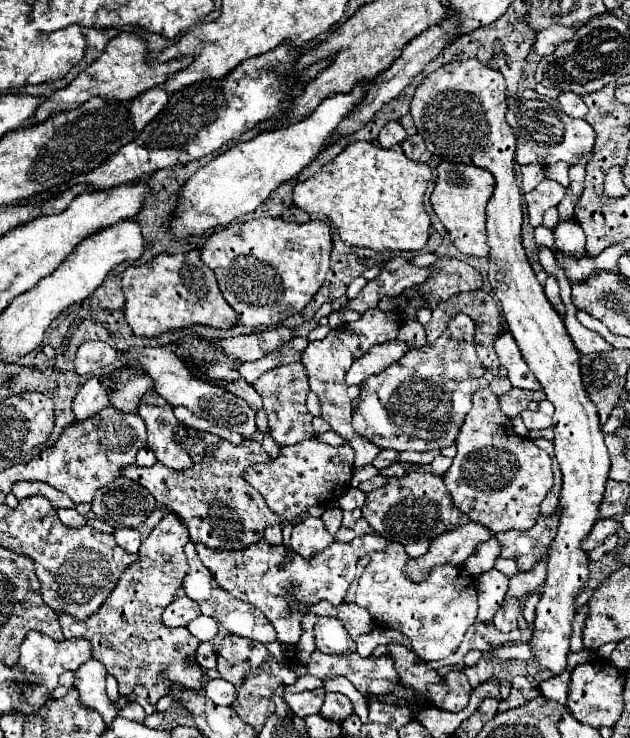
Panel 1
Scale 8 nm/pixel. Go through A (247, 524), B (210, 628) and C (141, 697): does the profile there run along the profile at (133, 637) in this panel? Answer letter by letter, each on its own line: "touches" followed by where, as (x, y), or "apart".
A: touches (178, 517)
B: touches (193, 635)
C: touches (147, 692)

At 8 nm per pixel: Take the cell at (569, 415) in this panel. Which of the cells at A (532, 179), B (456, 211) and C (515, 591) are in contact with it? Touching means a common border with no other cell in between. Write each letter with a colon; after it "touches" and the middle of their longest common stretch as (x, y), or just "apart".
A: touches (519, 186)
B: touches (488, 200)
C: touches (546, 574)

